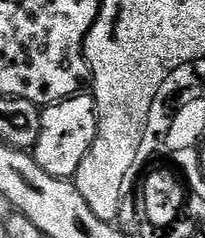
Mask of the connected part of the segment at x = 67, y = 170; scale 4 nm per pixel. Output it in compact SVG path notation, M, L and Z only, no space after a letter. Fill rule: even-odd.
M91 95L68 97L64 101L56 101L53 105L43 106L40 118L42 131L38 135L38 143L34 156L38 167L46 171L46 175L61 179L75 178L78 166L90 151L98 131L96 98Z

